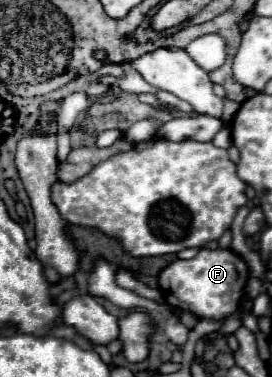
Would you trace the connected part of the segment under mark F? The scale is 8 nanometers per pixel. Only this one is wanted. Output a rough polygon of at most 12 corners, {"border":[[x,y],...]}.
{"border":[[199,249],[159,273],[163,299],[229,317],[249,281],[231,249]]}

